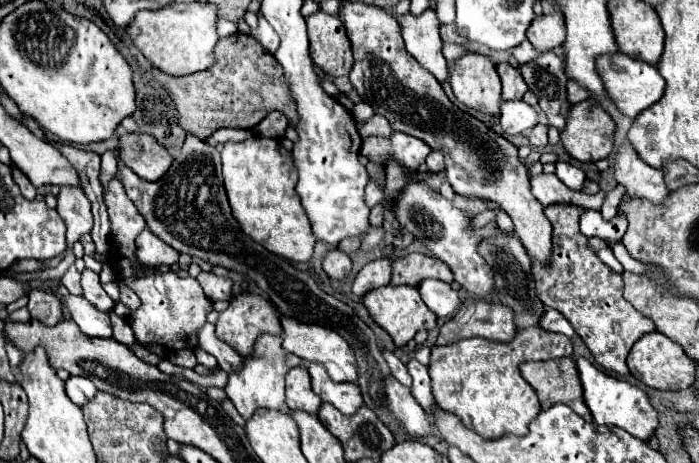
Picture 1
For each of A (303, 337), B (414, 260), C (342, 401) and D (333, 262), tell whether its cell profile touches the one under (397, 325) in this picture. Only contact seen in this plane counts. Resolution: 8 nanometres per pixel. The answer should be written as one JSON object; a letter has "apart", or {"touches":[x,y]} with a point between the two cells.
{"A":"apart","B":{"touches":[401,285]},"C":"apart","D":"apart"}

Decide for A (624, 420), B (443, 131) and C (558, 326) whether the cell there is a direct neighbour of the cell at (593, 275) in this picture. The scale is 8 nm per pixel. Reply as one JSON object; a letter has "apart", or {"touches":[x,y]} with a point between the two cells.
{"A":{"touches":[604,369]},"B":{"touches":[551,240]},"C":{"touches":[563,316]}}

